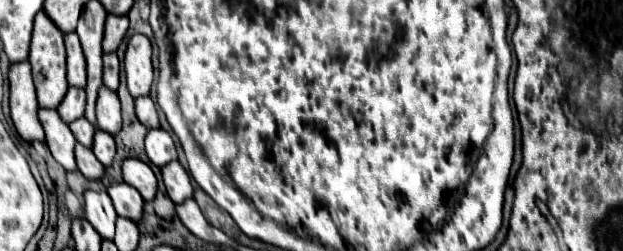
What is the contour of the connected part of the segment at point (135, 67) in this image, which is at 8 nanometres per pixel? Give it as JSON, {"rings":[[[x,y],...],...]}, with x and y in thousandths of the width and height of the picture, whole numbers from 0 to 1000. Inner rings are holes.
{"rings":[[[215,135],[205,159],[205,231],[199,223],[199,271],[205,303],[202,327],[205,327],[209,375],[215,390],[241,375],[247,271],[244,271],[244,167],[238,143]]]}

